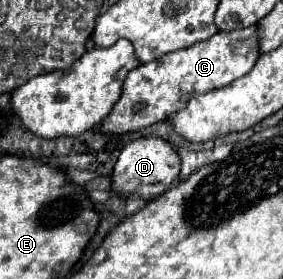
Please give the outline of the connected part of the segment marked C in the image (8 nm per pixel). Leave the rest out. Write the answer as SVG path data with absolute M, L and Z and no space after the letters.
M256 27L236 29L228 33L216 33L214 37L196 43L192 47L172 51L158 61L138 65L126 75L122 95L112 107L110 115L100 123L102 133L130 133L150 127L158 121L172 117L176 111L184 109L188 101L196 95L220 89L246 75L258 59Z

